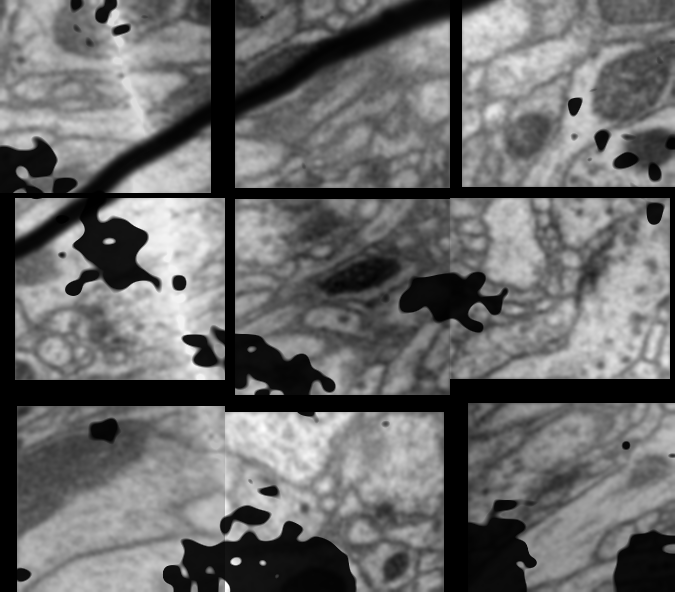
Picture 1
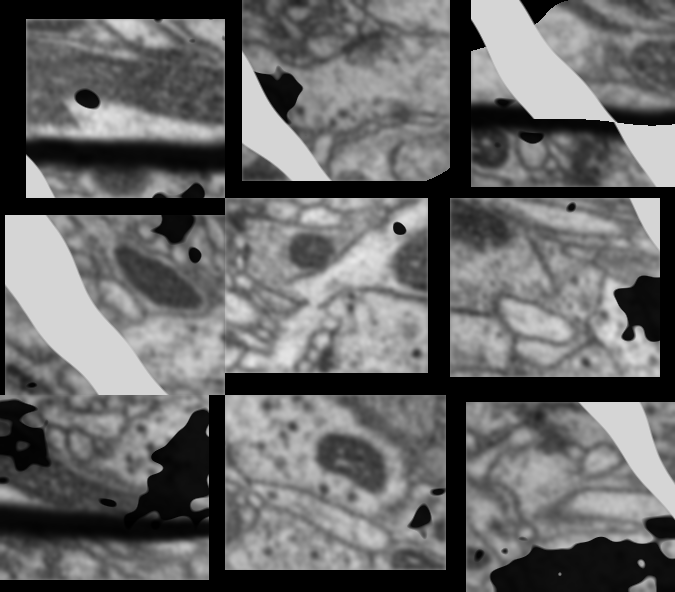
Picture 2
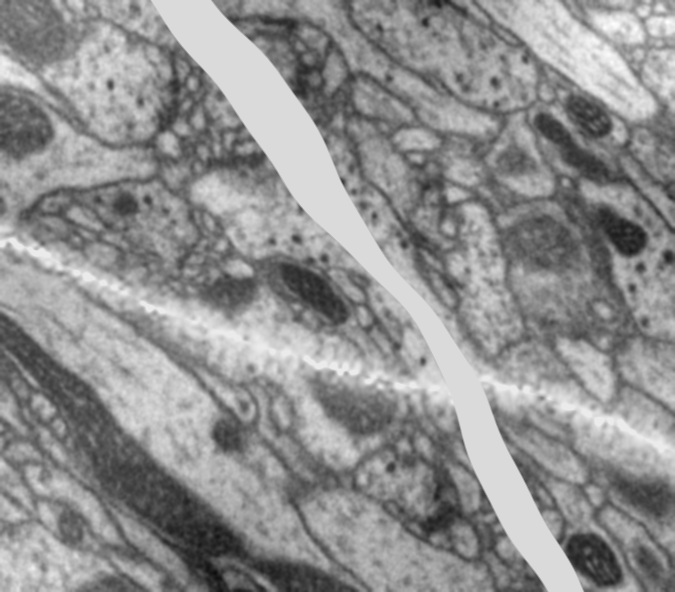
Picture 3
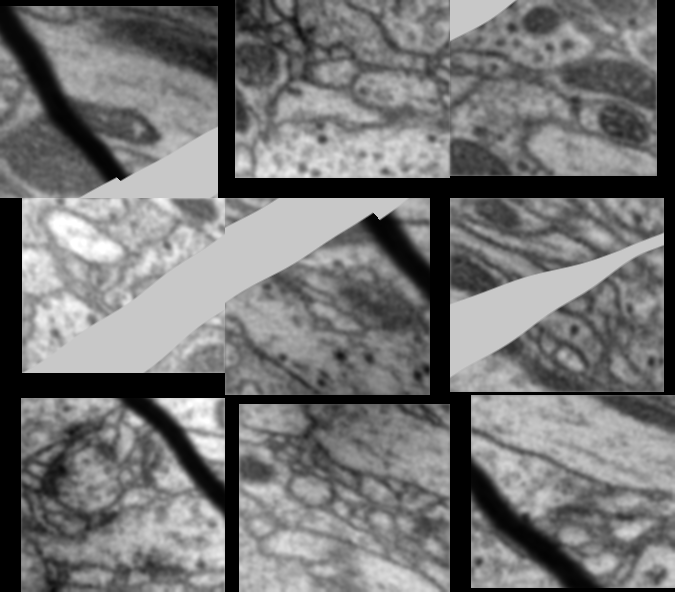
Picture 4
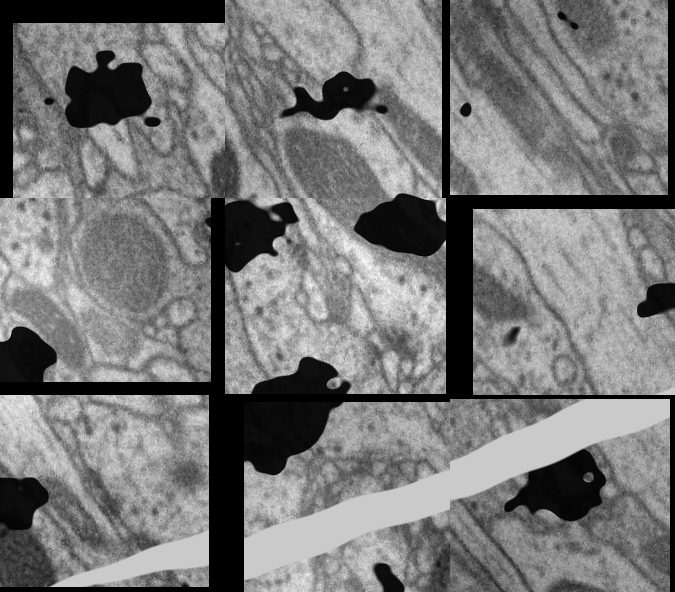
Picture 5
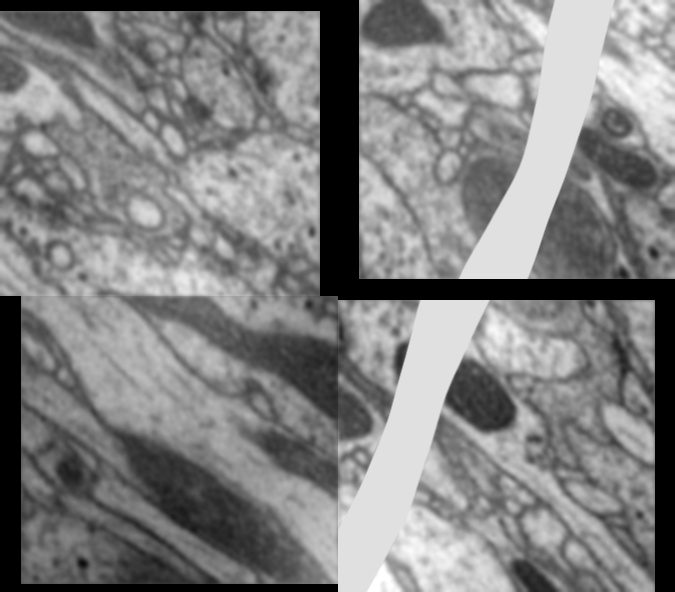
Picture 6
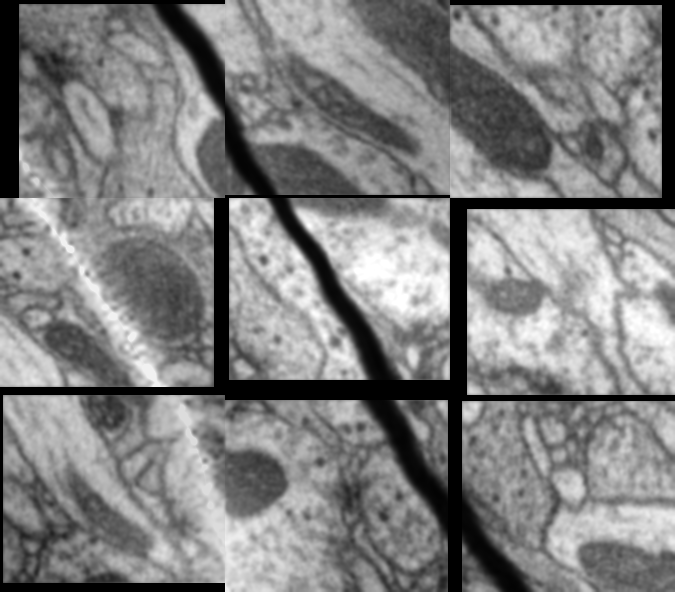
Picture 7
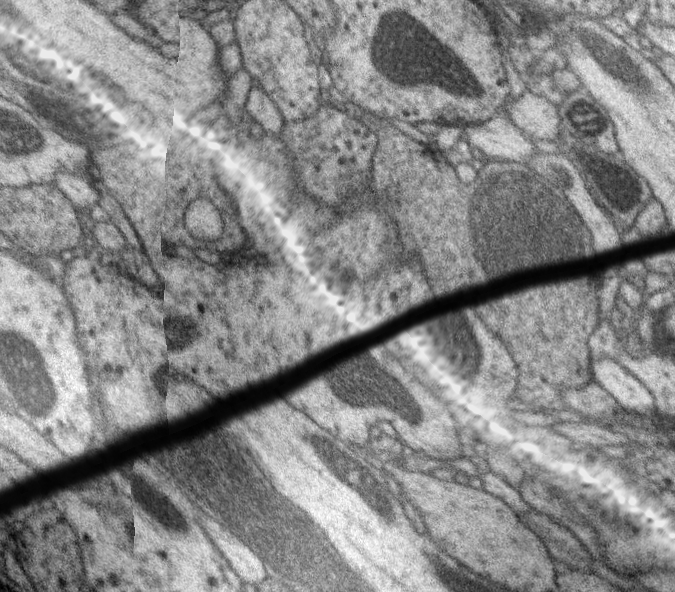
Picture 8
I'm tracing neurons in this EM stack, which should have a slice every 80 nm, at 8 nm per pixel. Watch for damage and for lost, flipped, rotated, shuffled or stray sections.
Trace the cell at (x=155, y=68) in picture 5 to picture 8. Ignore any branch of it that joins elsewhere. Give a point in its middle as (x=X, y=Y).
(x=589, y=436)

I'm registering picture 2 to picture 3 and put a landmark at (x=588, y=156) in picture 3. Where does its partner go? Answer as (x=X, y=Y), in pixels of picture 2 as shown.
(x=399, y=520)

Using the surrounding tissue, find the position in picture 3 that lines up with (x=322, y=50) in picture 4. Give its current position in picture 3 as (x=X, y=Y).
(x=435, y=163)

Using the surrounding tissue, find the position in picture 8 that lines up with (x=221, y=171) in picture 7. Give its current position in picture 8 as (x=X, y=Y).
(x=453, y=333)

